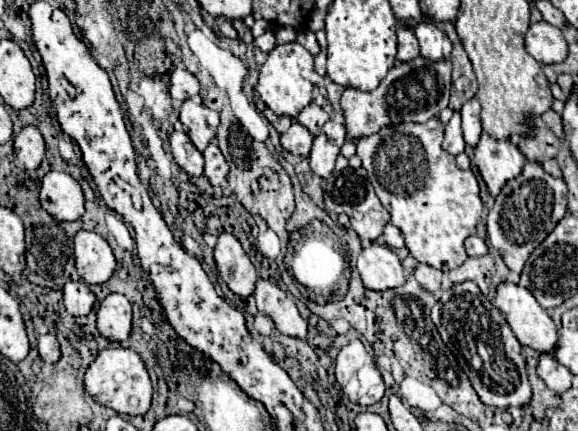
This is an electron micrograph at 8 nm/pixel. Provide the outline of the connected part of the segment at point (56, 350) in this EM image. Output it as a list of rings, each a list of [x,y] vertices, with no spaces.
[[[42,335],[38,337],[38,353],[46,363],[56,363],[60,359],[60,343],[56,335]]]

